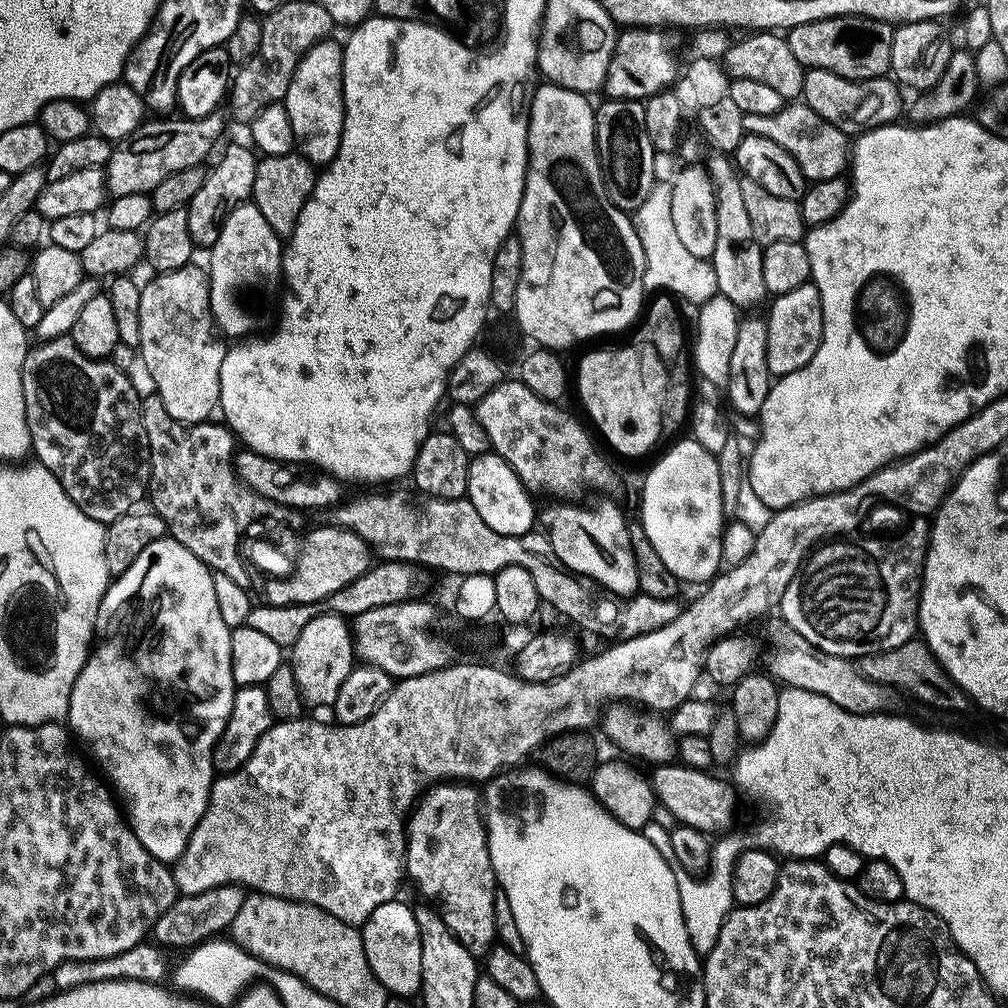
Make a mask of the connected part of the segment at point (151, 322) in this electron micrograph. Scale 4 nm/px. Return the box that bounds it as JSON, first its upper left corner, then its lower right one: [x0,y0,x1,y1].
[138,262,227,425]

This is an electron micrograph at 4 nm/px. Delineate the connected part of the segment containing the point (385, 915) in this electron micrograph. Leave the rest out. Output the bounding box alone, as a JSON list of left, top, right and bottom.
[360,898,422,998]

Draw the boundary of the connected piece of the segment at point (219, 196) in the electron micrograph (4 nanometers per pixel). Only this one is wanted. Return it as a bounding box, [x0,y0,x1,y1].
[188,143,258,250]

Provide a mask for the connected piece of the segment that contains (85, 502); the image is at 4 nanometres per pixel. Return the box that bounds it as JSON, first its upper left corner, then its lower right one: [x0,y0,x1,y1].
[22,335,152,526]

